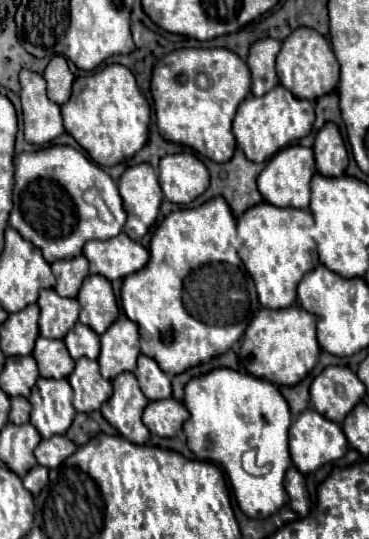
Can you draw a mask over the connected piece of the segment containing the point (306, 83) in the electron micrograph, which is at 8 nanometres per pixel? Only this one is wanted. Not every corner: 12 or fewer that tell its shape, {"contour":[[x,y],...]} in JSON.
{"contour":[[299,27],[281,45],[277,75],[295,97],[335,91],[329,41]]}

